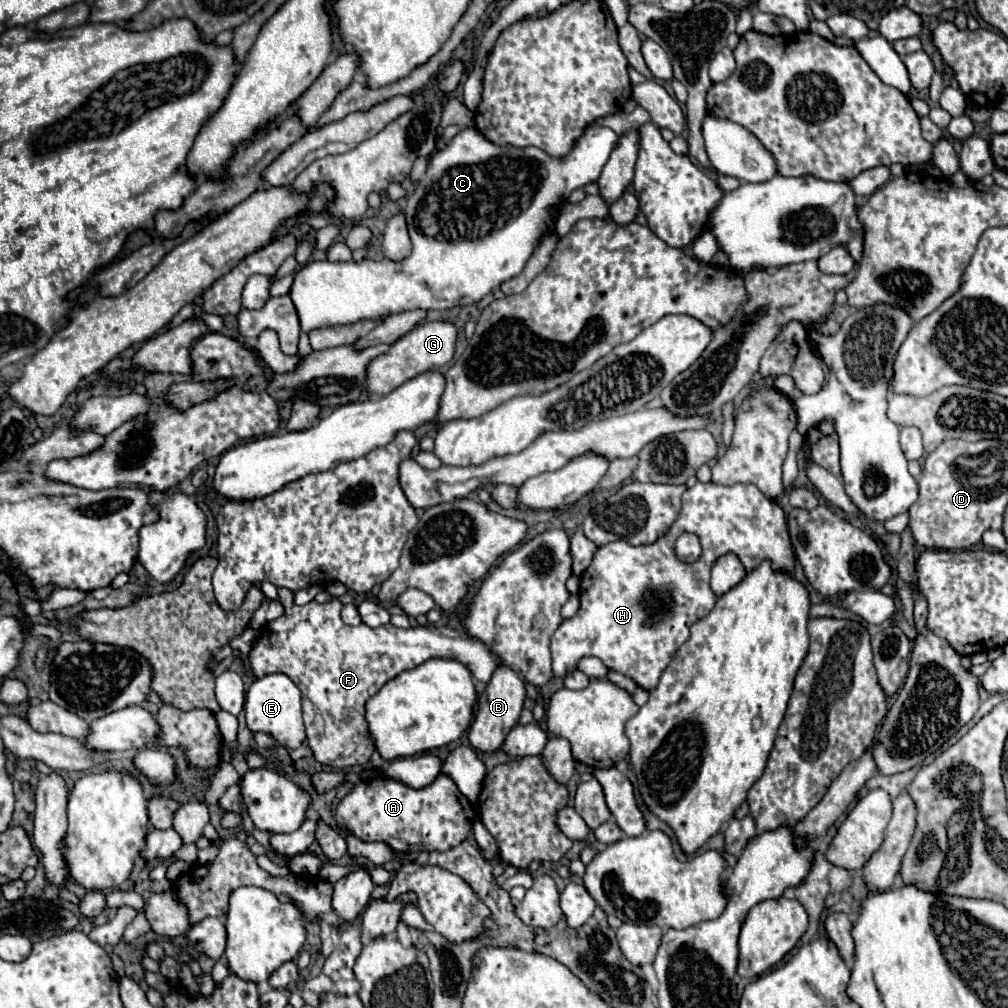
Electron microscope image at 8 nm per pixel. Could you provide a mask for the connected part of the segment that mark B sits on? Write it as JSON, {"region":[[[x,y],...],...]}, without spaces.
{"region":[[[500,664],[500,668],[496,668],[490,682],[486,684],[486,690],[478,696],[478,712],[476,712],[476,718],[470,726],[470,734],[468,734],[470,744],[482,752],[500,750],[506,734],[520,718],[524,698],[526,698],[526,690],[524,690],[522,676],[514,668]]]}

